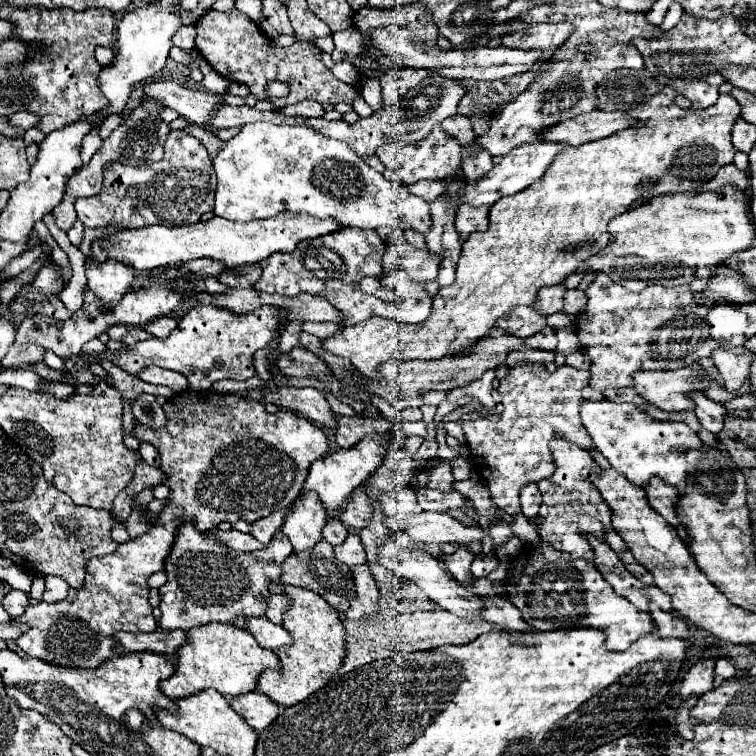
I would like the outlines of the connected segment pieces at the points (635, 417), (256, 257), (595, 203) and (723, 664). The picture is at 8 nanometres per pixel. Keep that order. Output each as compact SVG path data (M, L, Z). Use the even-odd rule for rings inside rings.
M584 400L580 404L580 418L584 428L594 440L596 450L608 458L612 468L624 474L632 484L646 486L652 476L662 478L666 484L684 492L686 486L686 456L676 448L700 448L704 446L696 432L684 422L658 422L646 412L638 410L636 404L616 404L610 400L594 402Z
M294 212L276 214L272 218L252 224L228 222L224 218L214 216L208 222L196 222L178 228L148 226L140 230L124 230L106 238L98 238L92 242L92 254L96 256L96 260L106 260L108 256L112 256L116 260L130 264L136 270L152 270L160 266L168 268L196 258L212 258L216 262L222 262L226 268L238 268L242 264L256 264L274 252L292 252L300 240L330 234L340 228L342 226L336 224L332 218L320 220L308 214Z
M664 86L656 96L638 104L638 108L628 110L628 118L636 118L636 124L620 130L598 142L586 142L582 146L568 148L552 166L548 166L540 182L520 190L520 194L504 196L500 202L490 206L490 228L482 234L470 234L462 242L462 254L456 268L456 282L452 286L440 288L432 300L432 314L420 324L402 324L398 320L368 318L356 326L344 326L334 338L324 340L324 348L332 354L348 358L356 370L368 378L378 380L378 366L392 358L398 360L436 360L450 352L462 352L478 344L494 326L496 320L508 314L508 308L536 302L536 294L544 286L562 282L574 272L574 268L588 256L596 254L610 238L608 222L636 204L644 204L650 198L662 194L690 192L706 184L716 176L716 172L732 162L736 148L730 142L730 130L740 118L742 106L732 94L720 94L718 102L704 110L684 110L676 104L676 90ZM566 246L580 246L576 252L566 252Z
M720 658L716 662L716 670L714 670L714 686L720 686L724 680L730 680L736 676L736 668L728 658Z

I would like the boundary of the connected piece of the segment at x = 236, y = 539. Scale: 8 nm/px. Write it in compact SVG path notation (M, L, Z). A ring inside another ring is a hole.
M214 530L212 536L216 540L220 540L220 544L224 544L232 550L240 550L240 552L254 552L254 550L264 548L264 544L256 542L256 538L252 534L242 534L242 532L236 532L236 530L228 530L228 532Z

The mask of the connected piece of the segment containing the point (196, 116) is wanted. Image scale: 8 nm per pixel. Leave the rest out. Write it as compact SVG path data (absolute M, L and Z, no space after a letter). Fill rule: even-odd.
M152 82L144 86L144 92L160 102L164 102L168 108L176 110L180 116L194 124L206 124L208 114L216 110L216 106L222 106L224 100L220 94L210 92L196 92L184 86L178 86L174 82Z

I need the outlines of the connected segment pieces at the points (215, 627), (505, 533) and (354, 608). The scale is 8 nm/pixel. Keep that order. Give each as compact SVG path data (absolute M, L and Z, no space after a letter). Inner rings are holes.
M204 624L196 630L188 630L188 642L176 652L176 672L160 682L160 690L170 698L186 698L206 688L216 688L226 696L238 696L256 688L262 670L280 670L280 660L272 650L264 650L248 630L236 628L234 624Z
M494 522L494 524L490 524L488 534L494 538L494 546L498 546L498 544L504 544L512 536L512 530L506 522Z
M366 564L354 566L352 576L354 576L354 584L356 584L356 598L352 600L352 604L346 612L346 618L368 616L370 612L374 612L374 608L378 608L378 598L380 598L378 586Z

